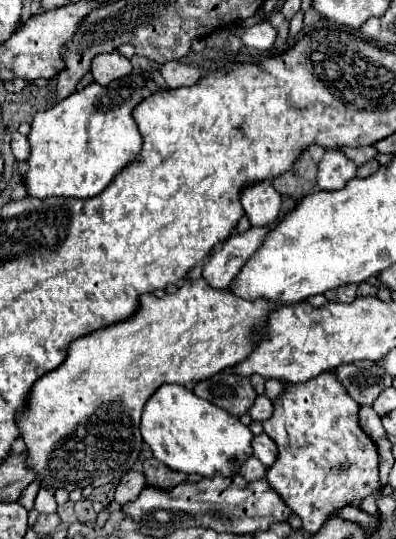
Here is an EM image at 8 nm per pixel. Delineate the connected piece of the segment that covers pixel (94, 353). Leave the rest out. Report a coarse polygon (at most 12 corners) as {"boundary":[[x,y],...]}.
{"boundary":[[206,281],[76,339],[16,423],[44,489],[132,469],[140,415],[258,343]]}

